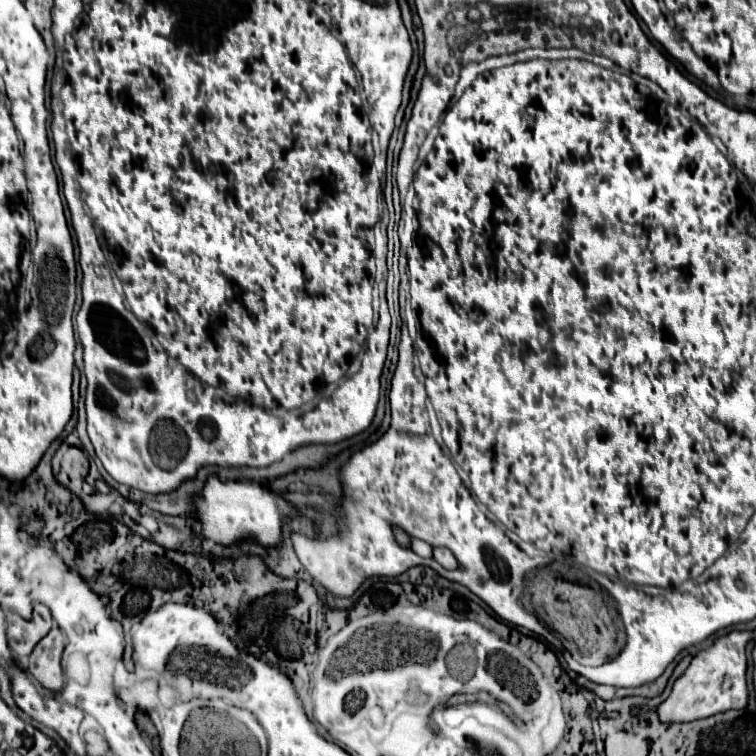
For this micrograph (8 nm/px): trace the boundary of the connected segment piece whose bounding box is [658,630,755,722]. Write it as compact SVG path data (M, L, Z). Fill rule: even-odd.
M751 631L730 632L714 642L712 648L702 650L694 656L688 670L674 682L672 694L658 706L662 722L692 722L698 718L712 716L716 712L746 708L748 686L746 686L746 644L755 637ZM726 678L726 684L722 684Z

